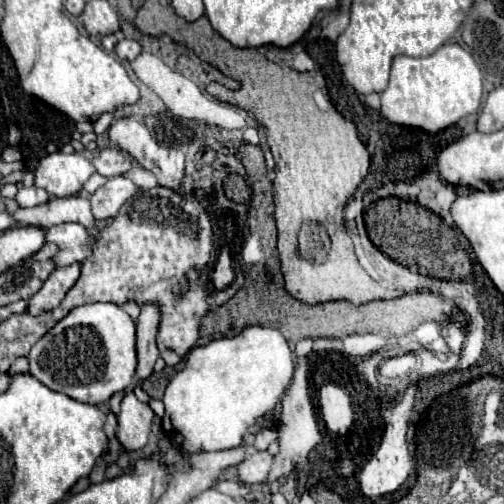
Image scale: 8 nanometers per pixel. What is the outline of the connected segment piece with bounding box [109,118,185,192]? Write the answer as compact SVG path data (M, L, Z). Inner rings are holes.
M119 118L111 124L109 128L109 140L113 146L119 146L121 150L125 150L127 154L131 154L145 170L151 170L157 178L157 184L159 186L165 186L165 188L171 188L175 192L181 190L181 182L183 182L183 154L175 148L167 148L167 146L161 146L151 134L149 130L145 128L145 124L139 124L137 120L133 118Z

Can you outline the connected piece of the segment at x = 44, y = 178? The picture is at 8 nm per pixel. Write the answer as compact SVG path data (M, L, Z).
M53 152L41 158L35 186L45 188L55 198L67 198L79 194L93 172L93 164L79 152Z

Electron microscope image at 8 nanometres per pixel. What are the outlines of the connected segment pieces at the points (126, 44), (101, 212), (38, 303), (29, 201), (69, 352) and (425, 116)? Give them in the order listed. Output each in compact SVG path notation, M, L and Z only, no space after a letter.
M121 40L115 48L115 54L125 60L125 62L133 62L139 54L141 54L141 44L137 40Z
M113 176L107 180L105 186L101 186L93 196L91 196L91 208L97 220L109 220L117 216L119 208L133 198L139 192L139 188L125 176Z
M73 264L67 268L57 268L49 276L49 280L45 280L41 290L29 298L27 312L31 316L37 316L37 314L41 314L41 310L57 308L57 304L63 300L63 296L69 292L69 288L77 282L79 270L81 270L79 264Z
M19 188L17 196L15 196L15 202L21 206L21 208L27 208L27 206L37 206L37 188Z
M111 302L73 308L31 348L29 366L31 374L55 392L65 392L87 404L105 404L135 380L135 322L121 306Z
M443 44L427 58L395 56L389 86L381 92L381 114L393 122L427 132L439 132L457 120L473 114L481 106L483 76L471 52L459 44Z

